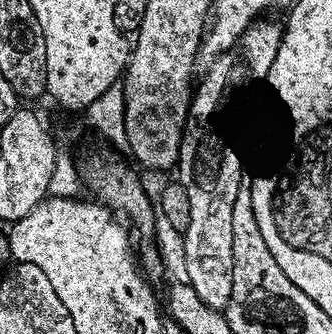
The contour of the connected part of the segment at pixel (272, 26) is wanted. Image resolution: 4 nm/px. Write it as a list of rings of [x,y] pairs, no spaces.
[[[258,19],[249,25],[243,35],[239,35],[239,39],[227,51],[223,51],[223,55],[219,55],[213,60],[212,65],[204,70],[205,78],[201,82],[196,82],[195,88],[191,93],[189,102],[189,114],[185,123],[185,131],[181,135],[181,153],[177,157],[175,166],[176,172],[179,174],[181,186],[187,191],[187,199],[191,203],[191,223],[187,227],[185,234],[185,258],[187,259],[187,281],[191,287],[195,287],[195,295],[199,295],[199,299],[203,299],[203,303],[207,303],[207,307],[212,309],[220,309],[224,311],[229,305],[231,299],[231,283],[233,282],[233,248],[231,247],[231,207],[235,207],[235,195],[239,195],[239,175],[243,172],[241,165],[241,157],[237,154],[237,145],[233,142],[233,132],[237,129],[237,120],[241,117],[241,108],[245,105],[245,100],[249,97],[249,92],[256,87],[257,84],[264,82],[271,71],[271,63],[275,63],[275,55],[279,51],[279,43],[283,32],[282,26],[277,25],[273,21],[265,21],[269,19]]]

